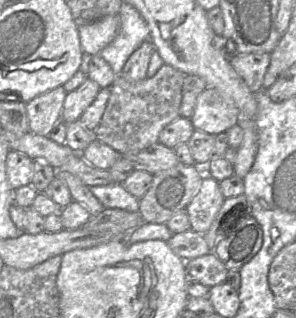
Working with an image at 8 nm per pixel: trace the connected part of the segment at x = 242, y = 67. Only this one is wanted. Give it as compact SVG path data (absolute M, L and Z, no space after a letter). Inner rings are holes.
M270 53L236 55L229 60L251 92L256 93L263 88L264 76L271 61Z

